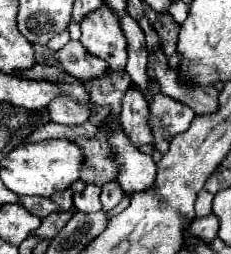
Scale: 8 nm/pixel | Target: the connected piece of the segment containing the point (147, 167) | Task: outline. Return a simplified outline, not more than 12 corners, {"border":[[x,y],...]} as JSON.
{"border":[[109,123],[121,167],[119,185],[131,193],[149,189],[155,163]]}

